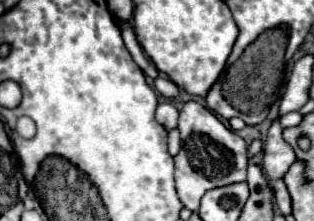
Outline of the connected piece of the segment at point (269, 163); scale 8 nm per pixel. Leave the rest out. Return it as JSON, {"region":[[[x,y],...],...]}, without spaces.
{"region":[[[272,125],[268,131],[268,137],[264,141],[262,147],[262,171],[268,177],[268,181],[278,181],[286,175],[286,171],[290,169],[290,165],[296,161],[296,155],[292,151],[292,147],[288,147],[288,143],[284,143],[282,139],[282,127],[280,125]]]}

